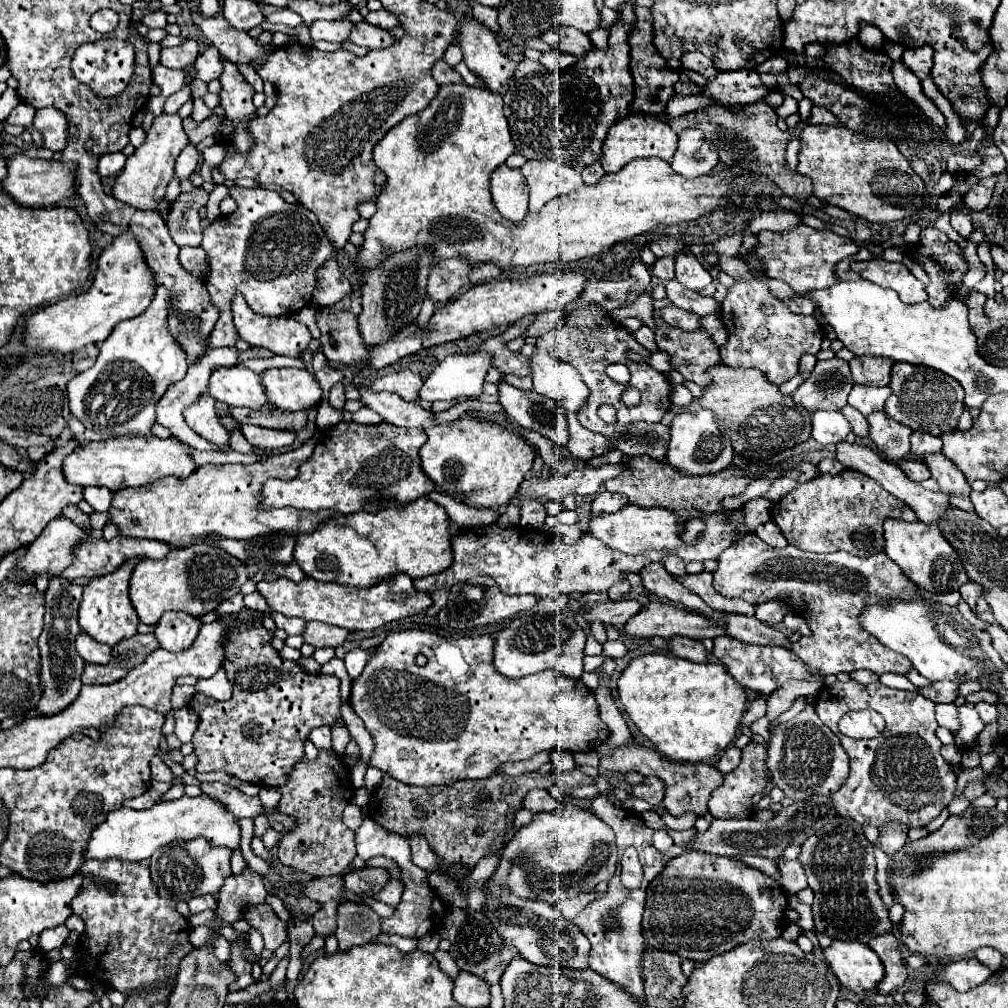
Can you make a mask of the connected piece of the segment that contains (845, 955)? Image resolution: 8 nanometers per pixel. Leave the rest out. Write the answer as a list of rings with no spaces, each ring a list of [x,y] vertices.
[[[835,940],[825,948],[825,958],[837,980],[857,998],[875,992],[885,976],[879,956],[865,944]]]

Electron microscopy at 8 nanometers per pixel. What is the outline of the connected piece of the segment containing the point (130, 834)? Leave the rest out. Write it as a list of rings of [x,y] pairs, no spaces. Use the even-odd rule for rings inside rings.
[[[205,794],[197,798],[183,796],[173,802],[155,804],[147,810],[129,810],[119,808],[107,814],[107,820],[91,830],[87,838],[87,848],[83,852],[85,860],[109,860],[117,858],[121,862],[141,862],[151,858],[151,854],[173,840],[193,840],[203,836],[211,846],[239,846],[239,824],[231,812],[221,804],[209,800]]]

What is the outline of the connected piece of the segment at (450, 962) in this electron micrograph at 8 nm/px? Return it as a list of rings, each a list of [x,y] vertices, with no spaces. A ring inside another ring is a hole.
[[[437,950],[435,952],[435,960],[439,962],[439,968],[449,976],[449,978],[457,978],[459,974],[459,968],[455,964],[455,960],[449,956],[449,952],[443,952],[443,950]]]

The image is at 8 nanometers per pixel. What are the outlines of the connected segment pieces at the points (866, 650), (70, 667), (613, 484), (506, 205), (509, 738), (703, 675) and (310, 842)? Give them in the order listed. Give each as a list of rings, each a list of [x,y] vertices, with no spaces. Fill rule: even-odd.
[[[761,540],[761,550],[745,550],[745,556],[727,558],[729,560],[719,560],[719,568],[713,574],[713,588],[719,594],[727,598],[743,598],[753,606],[779,600],[791,608],[807,608],[811,636],[799,638],[791,650],[803,660],[809,672],[829,676],[865,668],[875,674],[905,674],[911,668],[905,656],[885,648],[875,636],[865,632],[859,622],[859,616],[871,604],[889,604],[893,600],[913,602],[921,598],[919,588],[883,552],[869,558],[859,558],[847,552],[813,554],[795,546],[771,548]]]
[[[61,574],[53,576],[49,580],[47,588],[47,612],[45,612],[45,628],[39,636],[39,648],[41,648],[41,678],[45,694],[39,700],[35,712],[37,714],[53,714],[61,712],[61,708],[67,708],[81,690],[81,672],[85,668],[85,660],[75,650],[75,638],[79,636],[81,628],[77,624],[77,608],[81,602],[83,588],[73,584],[71,580],[63,578]]]
[[[647,456],[631,458],[629,464],[633,464],[633,472],[625,476],[625,480],[609,480],[605,488],[609,492],[617,492],[629,498],[629,504],[641,506],[641,508],[669,508],[677,514],[679,524],[685,524],[691,518],[705,516],[705,514],[719,514],[725,512],[723,500],[727,496],[739,496],[749,480],[739,480],[737,472],[733,472],[733,466],[725,468],[723,472],[709,474],[709,476],[683,476],[675,468],[671,468],[665,462],[657,462]]]
[[[501,164],[491,174],[493,204],[503,218],[513,224],[521,224],[527,216],[527,184],[519,170],[511,170]]]
[[[401,630],[401,632],[391,632],[387,634],[387,638],[377,646],[377,650],[373,652],[373,656],[369,658],[369,664],[365,666],[365,670],[361,672],[359,678],[353,680],[351,686],[351,698],[349,704],[353,708],[353,712],[365,722],[365,728],[369,730],[373,742],[375,742],[375,750],[369,758],[369,766],[379,768],[383,774],[393,776],[395,780],[403,782],[403,784],[413,784],[413,786],[451,786],[457,780],[469,780],[469,778],[491,778],[499,772],[499,768],[505,762],[519,762],[519,760],[529,760],[531,756],[535,756],[537,752],[543,750],[571,750],[571,752],[591,752],[595,748],[599,748],[607,736],[609,730],[607,726],[601,722],[599,718],[599,706],[595,702],[593,692],[575,678],[567,678],[559,672],[553,670],[545,670],[539,674],[529,674],[523,678],[507,678],[503,674],[499,674],[493,666],[493,636],[483,634],[483,636],[467,636],[457,640],[449,640],[449,638],[441,638],[435,632],[423,632],[423,630]],[[423,654],[427,658],[425,666],[417,666],[415,664],[415,656]]]
[[[647,654],[633,658],[617,680],[617,692],[625,712],[635,722],[639,732],[655,744],[657,752],[673,762],[703,762],[723,754],[725,746],[735,740],[735,732],[745,710],[745,690],[721,664],[695,664],[691,660],[667,654]]]
[[[333,748],[319,750],[317,760],[303,758],[293,766],[287,782],[275,790],[281,792],[277,804],[279,814],[287,814],[295,820],[295,826],[285,832],[279,842],[277,858],[281,864],[305,872],[309,878],[333,876],[335,870],[345,870],[355,854],[355,832],[349,830],[341,816],[345,806],[353,800],[353,784],[349,780],[349,768]]]

